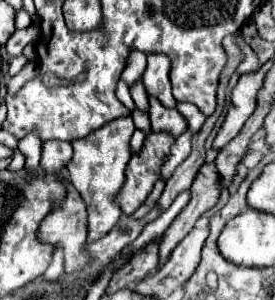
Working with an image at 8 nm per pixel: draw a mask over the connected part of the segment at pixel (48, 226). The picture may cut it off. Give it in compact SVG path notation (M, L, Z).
M71 183L67 187L67 199L43 219L39 239L63 249L65 271L69 273L89 263L89 257L83 253L87 239L87 211L81 195L73 191Z

